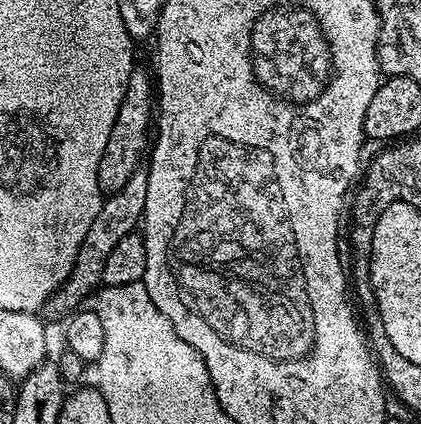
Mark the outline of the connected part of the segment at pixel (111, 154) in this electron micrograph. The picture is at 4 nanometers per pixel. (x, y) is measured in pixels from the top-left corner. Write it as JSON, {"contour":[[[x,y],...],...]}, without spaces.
{"contour":[[[134,72],[129,77],[127,84],[127,92],[123,96],[123,104],[119,104],[119,112],[115,116],[115,128],[111,128],[111,136],[107,139],[107,148],[103,148],[103,160],[99,160],[99,184],[102,195],[108,196],[119,192],[119,188],[123,188],[123,184],[127,184],[127,180],[131,180],[131,176],[136,170],[142,169],[143,159],[147,154],[147,147],[151,142],[151,119],[155,114],[155,106],[149,101],[154,101],[155,86],[149,78],[141,72]]]}

